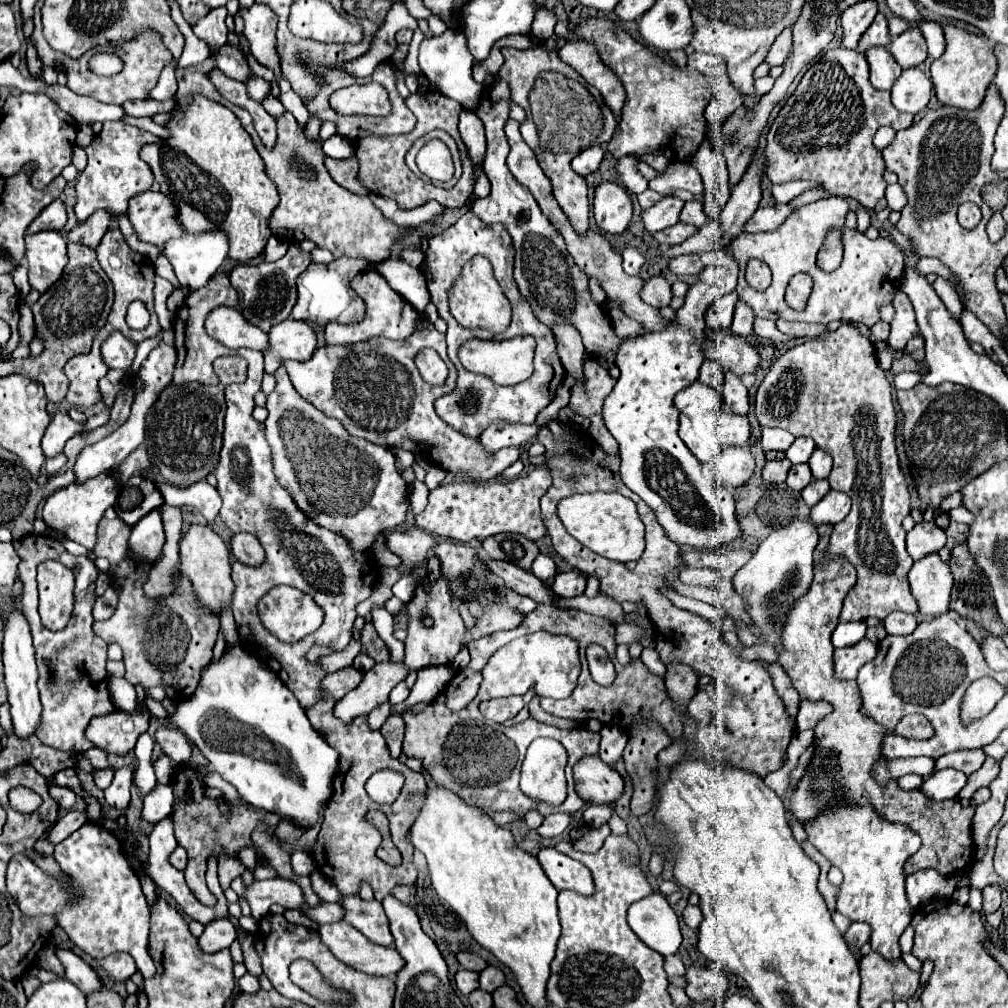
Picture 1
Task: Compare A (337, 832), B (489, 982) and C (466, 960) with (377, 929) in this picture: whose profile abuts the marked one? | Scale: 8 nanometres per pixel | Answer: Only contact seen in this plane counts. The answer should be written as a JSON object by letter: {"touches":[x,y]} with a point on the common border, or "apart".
{"A":{"touches":[350,892]},"B":"apart","C":"apart"}

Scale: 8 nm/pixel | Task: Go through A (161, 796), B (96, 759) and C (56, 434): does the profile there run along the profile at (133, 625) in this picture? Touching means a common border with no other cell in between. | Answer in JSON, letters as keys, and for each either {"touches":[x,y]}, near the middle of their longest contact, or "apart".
{"A":"apart","B":"apart","C":"apart"}

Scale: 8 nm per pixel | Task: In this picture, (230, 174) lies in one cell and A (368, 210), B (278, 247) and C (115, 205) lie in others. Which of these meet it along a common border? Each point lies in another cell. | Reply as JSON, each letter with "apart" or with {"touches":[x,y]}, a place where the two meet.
{"A":{"touches":[252,143]},"B":{"touches":[266,243]},"C":{"touches":[146,162]}}

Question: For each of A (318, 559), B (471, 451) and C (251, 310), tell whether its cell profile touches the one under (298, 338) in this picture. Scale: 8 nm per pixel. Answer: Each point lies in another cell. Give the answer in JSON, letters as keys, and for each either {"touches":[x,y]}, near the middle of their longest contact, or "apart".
{"A":{"touches":[263,362]},"B":{"touches":[296,360]},"C":{"touches":[278,323]}}

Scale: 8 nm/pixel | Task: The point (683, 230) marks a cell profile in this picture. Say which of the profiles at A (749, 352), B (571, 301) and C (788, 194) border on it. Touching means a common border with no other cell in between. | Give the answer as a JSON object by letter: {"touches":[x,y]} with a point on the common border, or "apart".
{"A":"apart","B":"apart","C":"apart"}

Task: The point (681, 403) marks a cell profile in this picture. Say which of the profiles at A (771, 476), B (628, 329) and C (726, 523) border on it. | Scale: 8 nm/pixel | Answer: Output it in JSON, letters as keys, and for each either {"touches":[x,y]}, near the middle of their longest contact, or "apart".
{"A":"apart","B":"apart","C":{"touches":[678,392]}}

